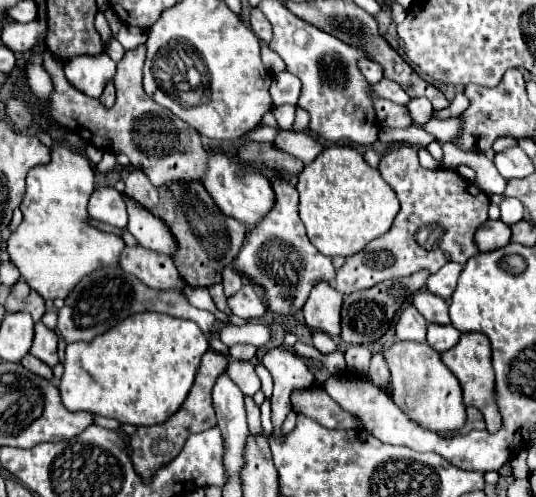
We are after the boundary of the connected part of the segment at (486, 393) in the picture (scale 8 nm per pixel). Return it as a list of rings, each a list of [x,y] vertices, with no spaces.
[[[479,332],[461,334],[457,346],[453,350],[443,352],[441,360],[445,362],[445,366],[449,366],[449,370],[461,382],[465,406],[475,406],[477,410],[483,412],[489,432],[499,430],[501,414],[499,414],[499,408],[497,408],[497,402],[495,402],[495,372],[493,372],[493,366],[491,366],[491,344],[489,344],[487,336],[483,336]]]

